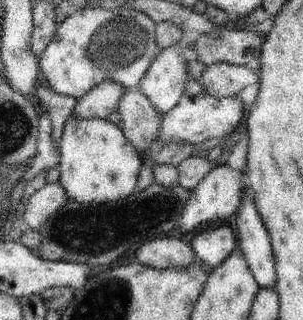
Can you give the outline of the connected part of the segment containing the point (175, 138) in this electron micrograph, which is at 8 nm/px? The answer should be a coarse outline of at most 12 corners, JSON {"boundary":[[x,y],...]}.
{"boundary":[[188,74],[183,97],[163,116],[142,157],[167,142],[196,147],[231,138],[243,117],[240,94],[217,99]]}

